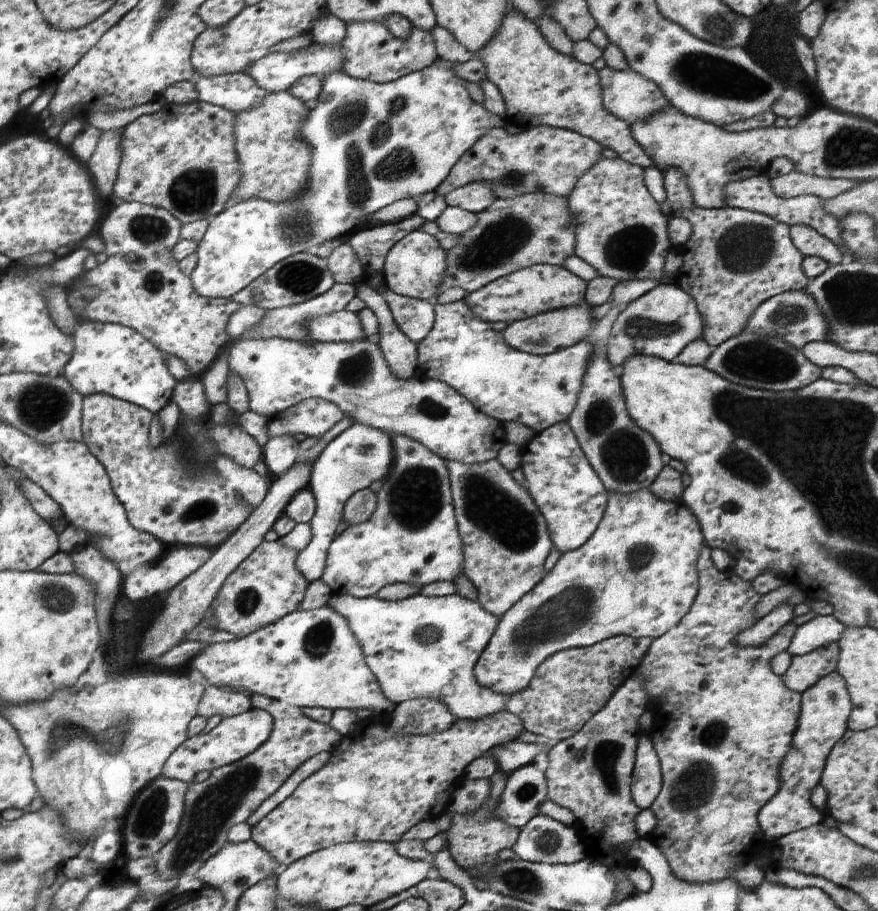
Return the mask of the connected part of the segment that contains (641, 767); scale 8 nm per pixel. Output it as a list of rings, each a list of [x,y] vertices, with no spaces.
[[[646,732],[639,738],[631,777],[630,790],[634,804],[641,810],[649,808],[660,792],[663,776],[657,752]]]

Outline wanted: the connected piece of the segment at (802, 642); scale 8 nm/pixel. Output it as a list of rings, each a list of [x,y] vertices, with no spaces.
[[[809,615],[799,621],[787,652],[790,656],[802,656],[820,647],[838,643],[844,634],[844,626],[832,615]]]

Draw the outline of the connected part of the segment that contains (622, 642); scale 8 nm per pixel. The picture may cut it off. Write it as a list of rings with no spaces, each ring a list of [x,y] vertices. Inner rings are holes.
[[[618,635],[589,647],[571,648],[557,652],[539,664],[526,689],[506,698],[505,710],[517,716],[523,722],[525,730],[535,735],[542,735],[556,742],[574,736],[588,719],[604,708],[612,693],[625,680],[628,680],[629,676],[637,672],[652,641],[653,639],[646,637],[634,638],[630,635]]]

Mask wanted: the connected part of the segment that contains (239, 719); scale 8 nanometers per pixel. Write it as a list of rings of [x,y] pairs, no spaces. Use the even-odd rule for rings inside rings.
[[[255,708],[236,716],[222,717],[216,727],[193,736],[180,746],[167,760],[162,776],[190,783],[201,770],[212,772],[221,766],[232,764],[264,744],[272,732],[273,724],[269,712]]]

